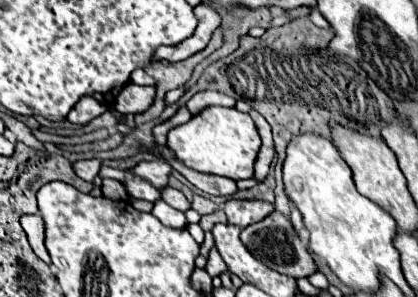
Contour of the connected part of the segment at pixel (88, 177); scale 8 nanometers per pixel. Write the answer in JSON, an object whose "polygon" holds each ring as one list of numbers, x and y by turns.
{"polygon":[[87,159,87,161,75,161,73,163,75,173,85,181,93,181,93,177,99,173,99,167,101,167,99,159]]}

